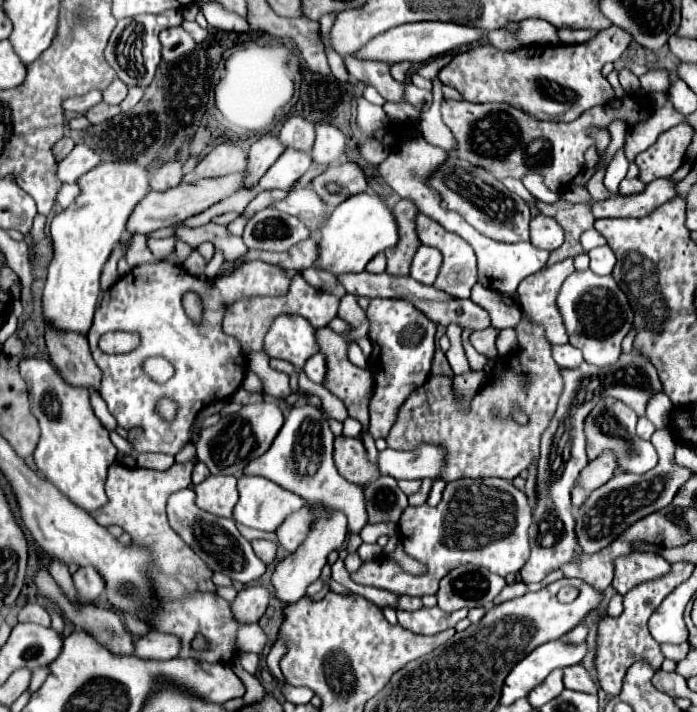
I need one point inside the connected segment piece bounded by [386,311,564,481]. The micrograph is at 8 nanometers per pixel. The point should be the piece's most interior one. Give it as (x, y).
(482, 444)

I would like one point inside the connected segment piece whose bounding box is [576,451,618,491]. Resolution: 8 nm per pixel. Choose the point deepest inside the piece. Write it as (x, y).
(601, 470)

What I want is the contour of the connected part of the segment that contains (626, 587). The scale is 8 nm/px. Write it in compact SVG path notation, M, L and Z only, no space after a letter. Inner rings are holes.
M634 551L630 557L622 557L614 565L616 565L616 571L614 571L612 587L620 595L624 595L640 583L660 579L670 573L670 563L662 557L656 557L656 553Z

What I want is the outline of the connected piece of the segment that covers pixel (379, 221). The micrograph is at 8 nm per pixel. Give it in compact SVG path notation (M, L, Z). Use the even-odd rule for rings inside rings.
M356 193L342 201L326 221L320 231L320 259L318 269L330 271L334 275L360 273L366 263L378 253L394 247L398 243L398 223L392 209L386 205L382 195L376 193Z

